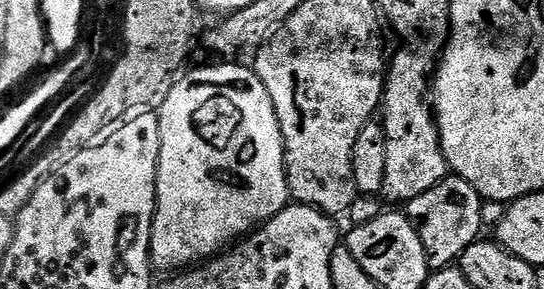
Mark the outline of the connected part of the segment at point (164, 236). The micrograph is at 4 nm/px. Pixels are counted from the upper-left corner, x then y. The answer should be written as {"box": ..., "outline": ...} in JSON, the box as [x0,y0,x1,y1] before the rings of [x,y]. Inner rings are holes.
{"box":[150,65,292,271],"outline":[[[202,65],[199,69],[194,69],[190,74],[179,76],[178,81],[172,87],[172,91],[168,95],[168,99],[164,99],[161,109],[157,110],[158,122],[160,123],[160,159],[158,160],[158,202],[154,205],[154,222],[152,223],[152,235],[150,236],[150,264],[155,270],[170,269],[166,271],[182,271],[187,267],[193,266],[195,263],[201,263],[225,250],[231,243],[237,242],[246,236],[247,233],[258,228],[259,225],[271,221],[274,216],[281,210],[291,204],[292,198],[290,188],[286,182],[286,152],[284,151],[284,143],[282,142],[282,132],[280,131],[280,123],[278,116],[274,110],[272,99],[268,95],[268,87],[258,78],[257,72],[253,68],[250,69],[246,65]]]}

